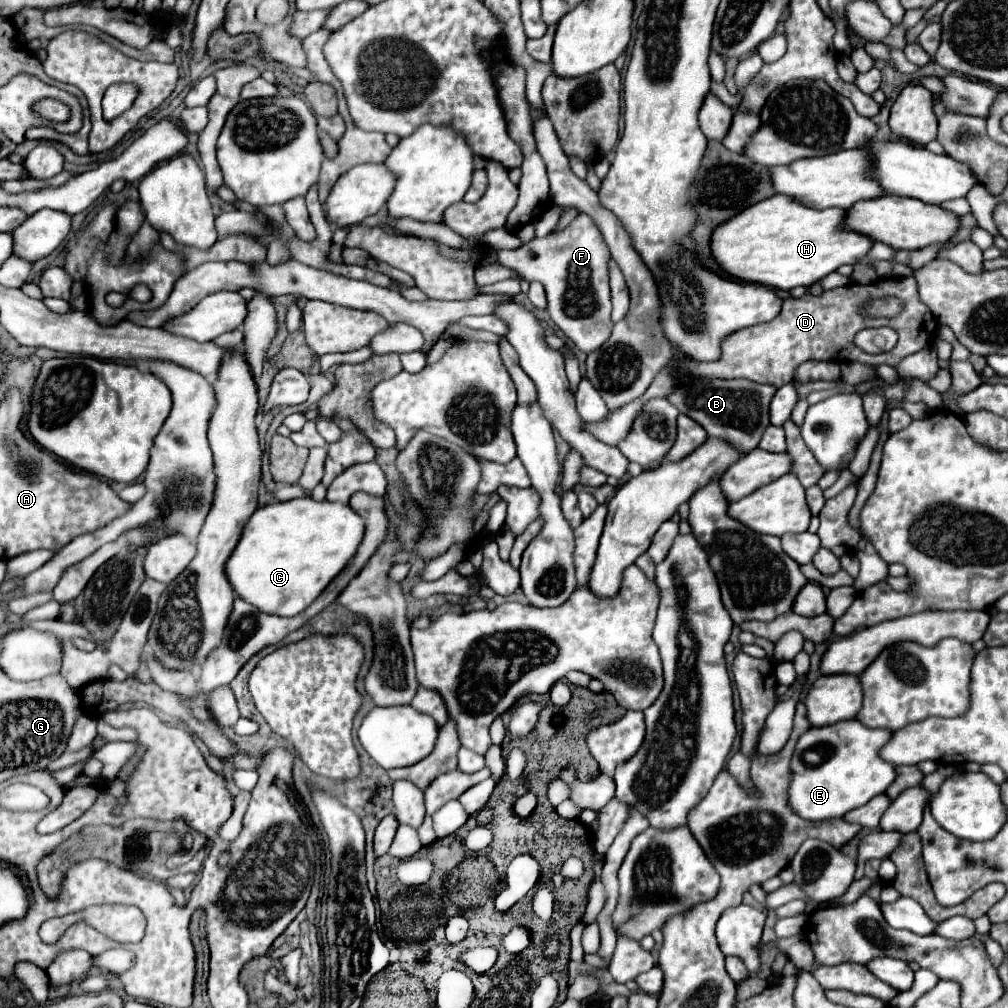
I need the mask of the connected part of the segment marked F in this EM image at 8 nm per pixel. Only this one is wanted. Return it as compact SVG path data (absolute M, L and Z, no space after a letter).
M580 214L566 230L546 238L534 238L516 250L498 250L498 260L520 272L526 280L538 280L544 284L550 318L578 350L590 354L610 338L614 328L608 286L610 252L590 216Z

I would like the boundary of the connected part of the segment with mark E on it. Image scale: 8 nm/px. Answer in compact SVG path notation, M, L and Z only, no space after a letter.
M844 720L804 732L796 742L790 760L790 810L804 820L820 822L842 818L846 812L866 804L870 798L884 794L894 780L894 766L884 762L878 756L878 750L888 742L888 738L890 730L866 728L858 720Z

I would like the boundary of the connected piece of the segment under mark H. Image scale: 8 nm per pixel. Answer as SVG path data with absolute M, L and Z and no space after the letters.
M776 194L770 200L762 200L762 204L754 204L754 208L746 208L746 212L738 212L734 220L718 224L718 228L714 228L714 234L710 236L710 252L722 272L740 282L762 284L776 290L792 290L796 286L810 288L826 274L838 270L842 264L860 262L874 244L874 240L870 240L868 236L862 236L852 230L842 230L840 224L844 220L844 214L846 212L842 208L806 208L798 202L792 202L788 196Z

